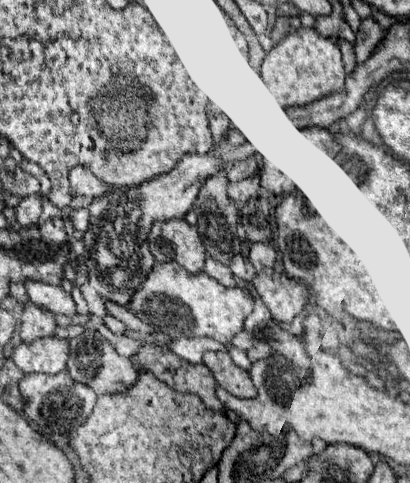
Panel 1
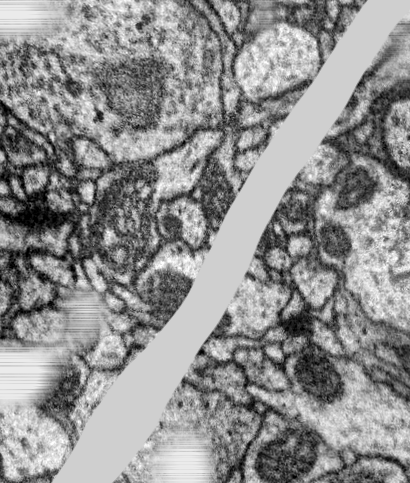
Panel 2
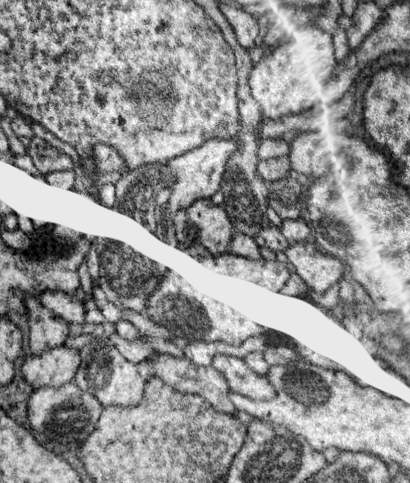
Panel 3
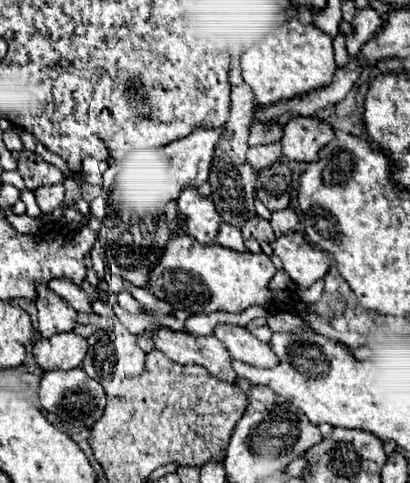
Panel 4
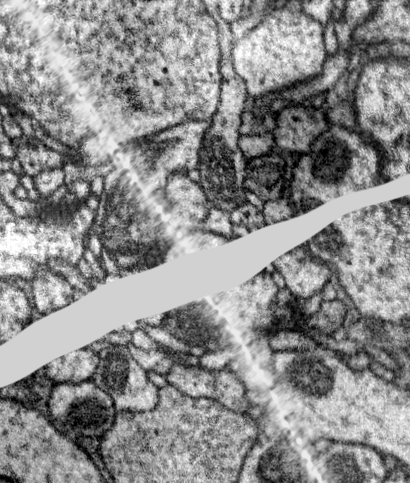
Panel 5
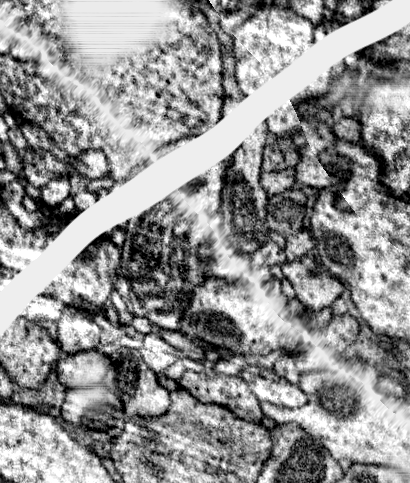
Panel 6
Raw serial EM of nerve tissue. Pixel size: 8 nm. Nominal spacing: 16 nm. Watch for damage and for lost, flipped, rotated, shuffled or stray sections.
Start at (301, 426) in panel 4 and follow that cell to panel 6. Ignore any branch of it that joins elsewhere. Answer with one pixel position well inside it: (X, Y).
(297, 471)

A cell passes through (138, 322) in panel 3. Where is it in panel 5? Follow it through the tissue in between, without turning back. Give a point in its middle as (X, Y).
(160, 335)

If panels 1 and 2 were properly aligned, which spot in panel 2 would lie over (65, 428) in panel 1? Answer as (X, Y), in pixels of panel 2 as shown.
(63, 401)

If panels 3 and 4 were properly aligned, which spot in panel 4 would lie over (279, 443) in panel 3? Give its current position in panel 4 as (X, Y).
(279, 414)

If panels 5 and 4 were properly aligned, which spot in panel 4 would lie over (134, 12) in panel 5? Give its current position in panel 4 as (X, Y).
(142, 18)

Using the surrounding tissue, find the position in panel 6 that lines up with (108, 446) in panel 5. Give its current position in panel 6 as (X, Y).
(118, 450)

